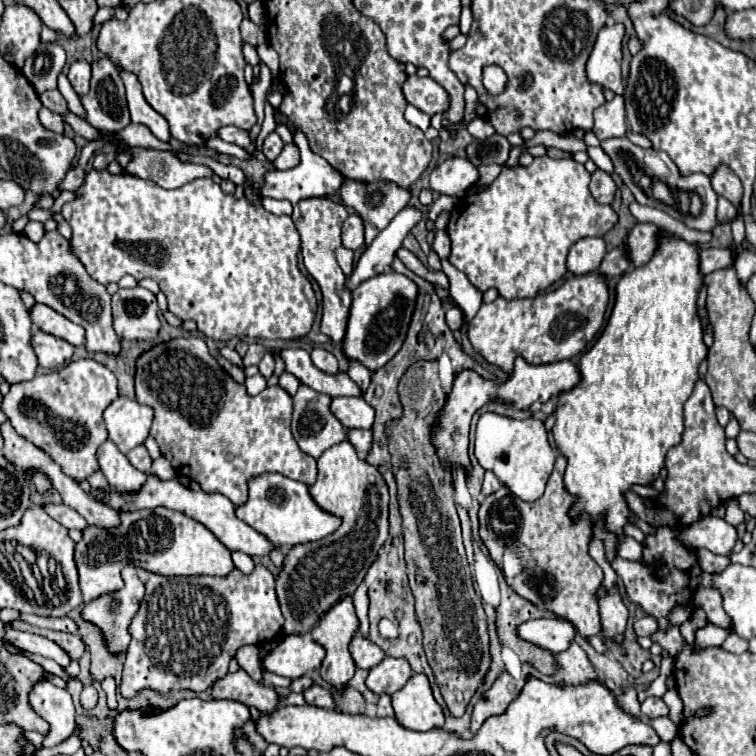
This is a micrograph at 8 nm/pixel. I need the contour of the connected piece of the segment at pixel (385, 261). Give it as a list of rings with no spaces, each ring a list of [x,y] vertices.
[[[404,208],[402,212],[398,212],[398,216],[388,224],[388,228],[384,228],[372,240],[372,244],[364,246],[364,252],[360,254],[360,260],[354,264],[352,274],[346,278],[344,288],[354,290],[364,280],[388,272],[396,250],[402,246],[404,236],[418,220],[420,220],[420,212],[414,208]]]

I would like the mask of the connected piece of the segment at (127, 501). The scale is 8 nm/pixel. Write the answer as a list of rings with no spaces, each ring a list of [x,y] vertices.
[[[148,472],[148,480],[138,492],[116,492],[112,488],[110,488],[110,492],[106,492],[106,490],[100,490],[100,488],[92,488],[88,494],[96,502],[100,502],[100,504],[104,504],[104,506],[108,506],[108,508],[112,508],[116,512],[130,512],[130,510],[158,508],[158,506],[184,512],[186,516],[190,516],[196,522],[204,524],[228,550],[242,550],[248,556],[264,556],[264,554],[268,554],[272,550],[272,542],[266,536],[262,536],[260,532],[256,532],[246,522],[242,522],[240,518],[234,516],[234,504],[226,496],[222,496],[218,492],[208,494],[204,490],[192,490],[188,486],[182,486],[176,478],[160,480],[156,474]]]

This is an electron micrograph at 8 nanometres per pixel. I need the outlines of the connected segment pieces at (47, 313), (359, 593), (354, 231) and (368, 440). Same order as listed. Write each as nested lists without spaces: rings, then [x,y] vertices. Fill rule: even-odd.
[[[34,304],[28,312],[30,312],[32,324],[36,328],[40,328],[42,332],[58,336],[58,338],[70,342],[72,346],[80,346],[84,342],[84,328],[70,322],[62,314],[54,312],[52,308],[48,308],[44,304]]]
[[[362,584],[356,592],[354,592],[354,606],[356,606],[356,616],[360,618],[360,634],[362,636],[368,636],[368,628],[366,628],[366,624],[368,624],[368,616],[366,616],[366,612],[368,612],[368,596],[366,596],[366,586]]]
[[[350,214],[342,224],[342,246],[348,250],[358,250],[364,246],[364,224],[358,214]]]
[[[352,428],[352,430],[346,430],[346,440],[356,448],[358,457],[364,459],[372,444],[372,432]]]

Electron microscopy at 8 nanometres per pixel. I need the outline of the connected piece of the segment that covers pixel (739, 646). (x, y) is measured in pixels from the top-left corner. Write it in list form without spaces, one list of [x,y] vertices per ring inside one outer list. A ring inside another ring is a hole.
[[[730,634],[730,636],[724,640],[722,648],[724,648],[726,652],[732,652],[732,654],[742,654],[742,652],[746,652],[746,650],[748,650],[748,642],[746,642],[746,640],[742,640],[740,636]]]

